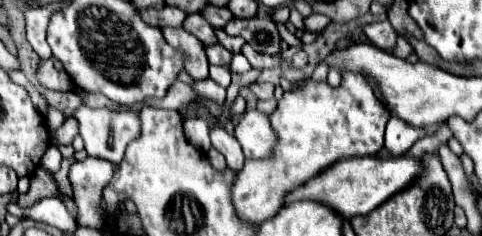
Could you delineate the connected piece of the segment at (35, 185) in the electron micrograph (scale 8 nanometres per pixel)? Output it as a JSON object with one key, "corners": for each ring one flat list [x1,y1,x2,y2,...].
{"corners":[[38,167,36,173,32,175,30,191,28,191,26,195,20,195,20,197,18,197,18,205,28,207,28,205,36,203,36,201,42,199,42,197,50,197,50,195,54,197,54,195,58,195,56,191,58,191,58,187,56,187,54,177,52,177,48,171,44,171,42,167]]}

